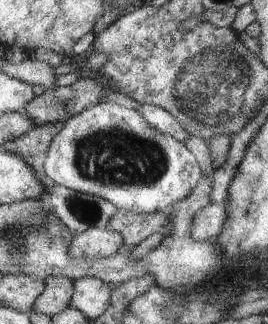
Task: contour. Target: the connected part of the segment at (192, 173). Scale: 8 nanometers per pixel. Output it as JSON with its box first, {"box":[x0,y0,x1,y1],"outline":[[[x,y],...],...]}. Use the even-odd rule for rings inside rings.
{"box":[42,102,202,213],"outline":[[[100,102],[68,119],[62,131],[52,139],[43,157],[42,167],[49,181],[79,193],[102,197],[118,209],[131,213],[165,211],[192,193],[202,178],[200,163],[187,144],[168,133],[151,127],[136,109]]]}

